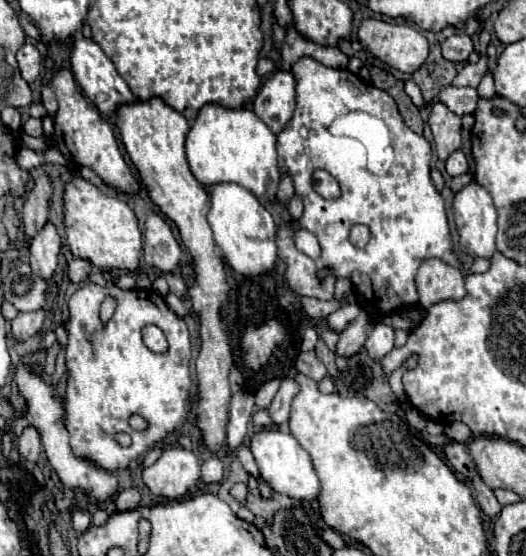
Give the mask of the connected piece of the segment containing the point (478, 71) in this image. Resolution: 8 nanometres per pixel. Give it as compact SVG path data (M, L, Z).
M482 30L479 33L479 51L480 59L476 65L470 65L466 63L466 67L456 75L456 79L452 81L454 85L458 87L478 87L478 83L482 81L486 69L488 69L488 57L487 57L487 47L488 43L491 41L491 35L488 32Z

